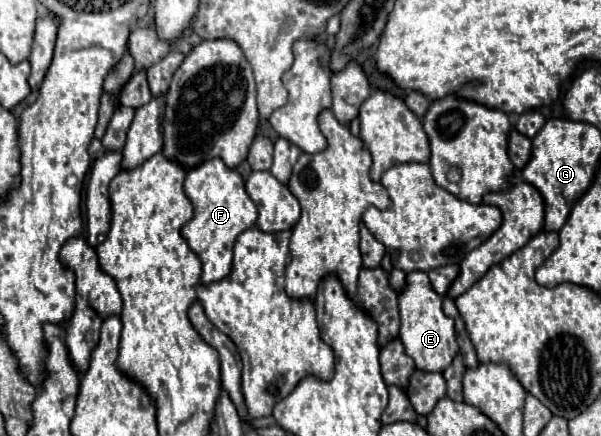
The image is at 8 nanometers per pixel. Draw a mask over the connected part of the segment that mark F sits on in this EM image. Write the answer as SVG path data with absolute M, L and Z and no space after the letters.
M212 158L202 162L200 166L188 170L184 192L194 206L194 218L182 228L182 236L188 240L188 246L202 260L202 282L208 284L212 280L222 280L230 272L232 264L232 248L244 230L252 228L258 218L256 204L246 194L244 178L228 168L220 158Z

